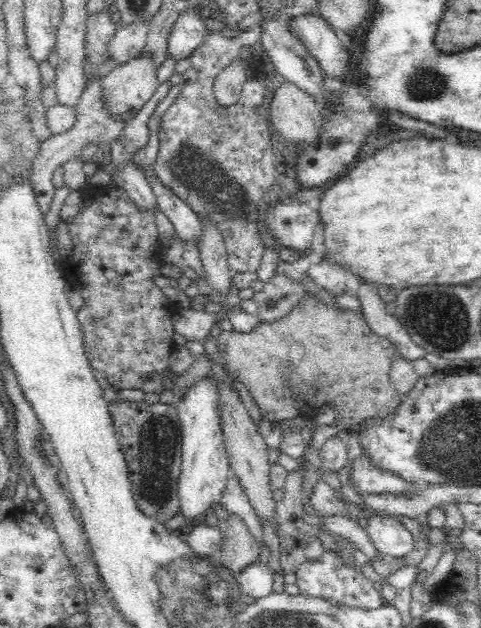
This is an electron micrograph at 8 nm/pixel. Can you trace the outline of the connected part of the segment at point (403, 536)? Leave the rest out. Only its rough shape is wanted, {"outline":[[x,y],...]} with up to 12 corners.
{"outline":[[379,515],[364,529],[382,554],[402,557],[413,535],[395,517]]}

